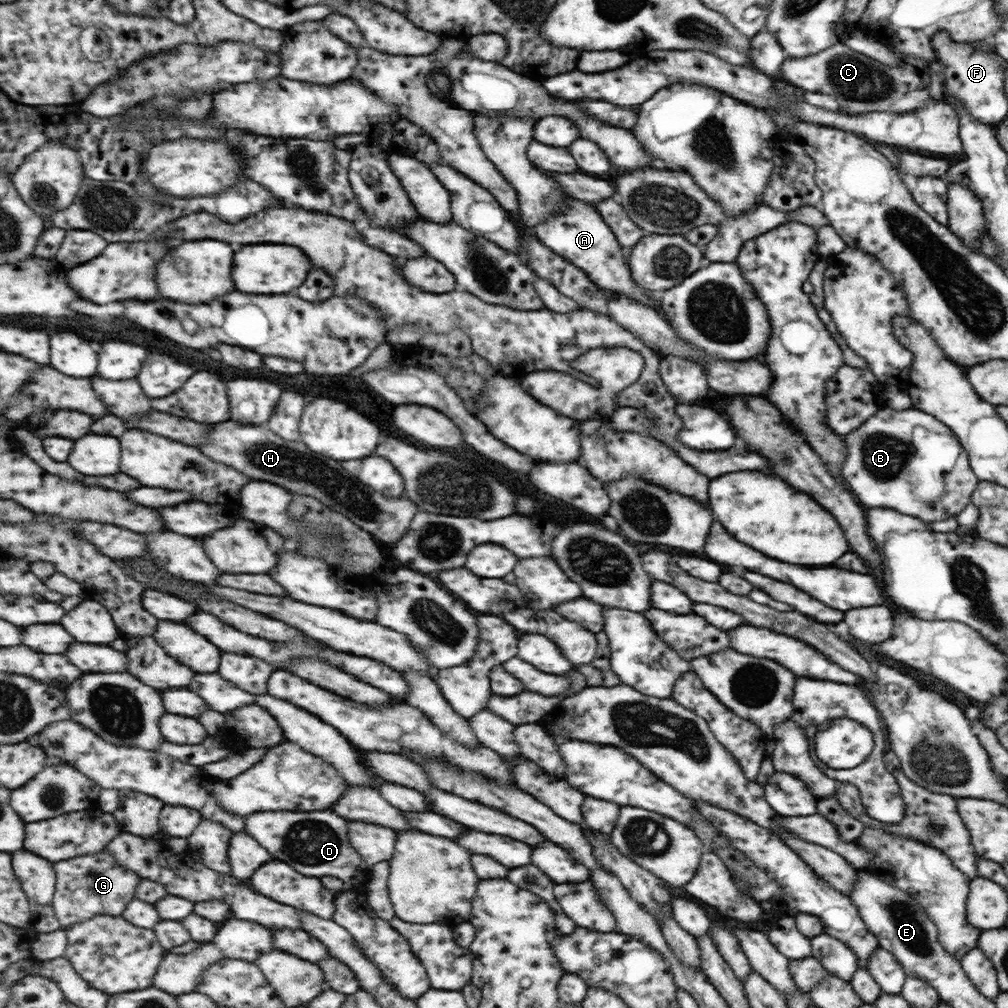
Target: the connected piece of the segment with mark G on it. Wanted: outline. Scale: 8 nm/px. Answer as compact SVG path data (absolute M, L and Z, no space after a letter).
M110 852L78 856L72 860L64 860L56 864L58 884L55 896L55 909L64 928L70 928L80 922L91 921L92 918L123 916L128 905L137 898L138 886L142 876L134 870L128 870Z

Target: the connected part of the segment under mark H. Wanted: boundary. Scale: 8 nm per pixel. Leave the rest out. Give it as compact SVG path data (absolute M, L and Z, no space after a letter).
M236 420L218 423L210 428L210 442L200 444L200 449L216 462L236 467L255 480L274 482L288 487L294 493L308 494L320 498L324 504L332 506L363 527L379 543L394 544L408 534L415 515L420 511L418 504L403 496L386 497L380 491L362 484L356 475L346 470L338 460L308 448L304 440L289 441L276 434L269 425L244 424Z

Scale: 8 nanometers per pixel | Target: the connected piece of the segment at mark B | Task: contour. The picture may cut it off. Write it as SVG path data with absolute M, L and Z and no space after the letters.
M882 405L874 415L862 423L850 434L843 435L847 443L848 462L844 462L844 484L852 486L852 492L866 506L878 508L894 508L902 514L910 514L928 524L939 523L950 517L956 517L971 504L978 477L968 466L966 454L962 454L962 446L958 438L940 419L927 411L910 407L894 410Z

